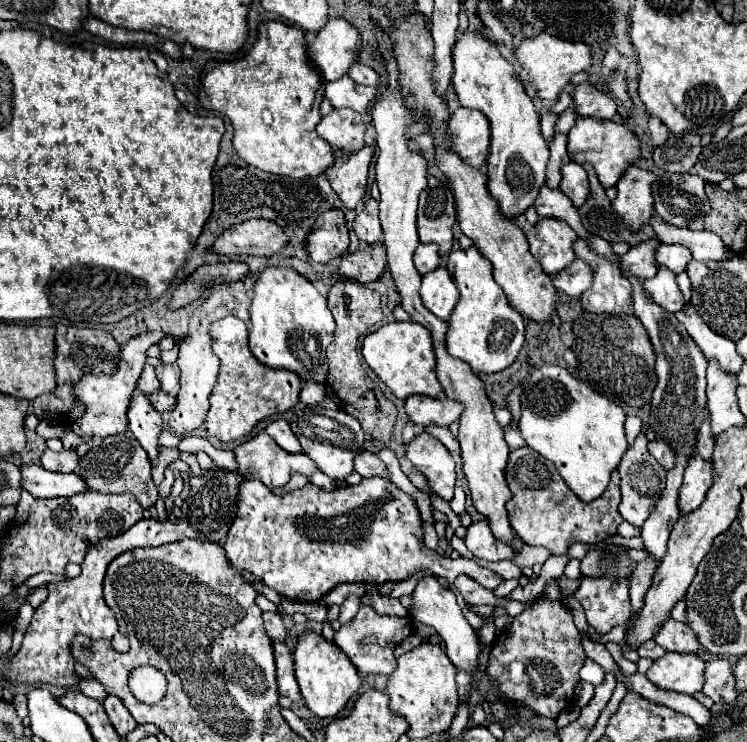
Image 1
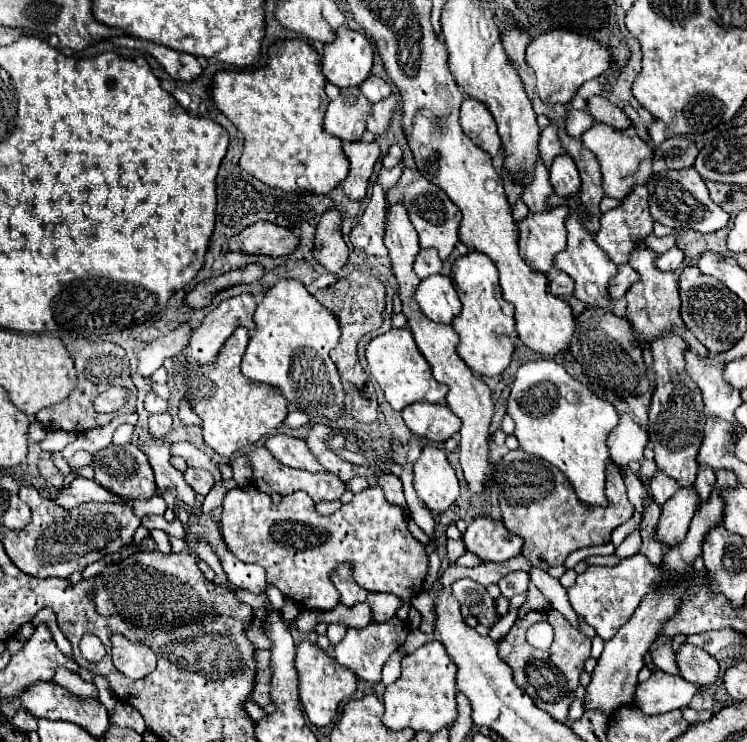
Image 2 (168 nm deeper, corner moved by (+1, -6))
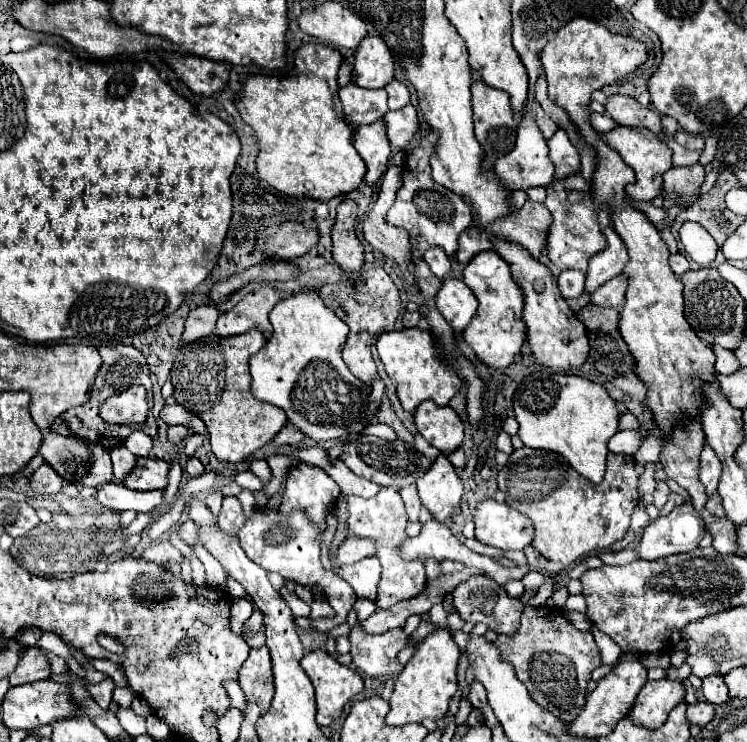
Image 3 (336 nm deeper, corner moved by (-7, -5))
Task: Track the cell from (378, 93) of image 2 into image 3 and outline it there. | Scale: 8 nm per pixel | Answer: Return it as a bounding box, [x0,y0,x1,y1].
[385,81,409,111]

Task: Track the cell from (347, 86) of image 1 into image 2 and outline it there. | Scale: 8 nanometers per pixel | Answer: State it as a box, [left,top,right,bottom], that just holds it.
[367,96,397,136]

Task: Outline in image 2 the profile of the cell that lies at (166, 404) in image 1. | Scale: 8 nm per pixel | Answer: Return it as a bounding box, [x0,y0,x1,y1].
[149,412,171,438]

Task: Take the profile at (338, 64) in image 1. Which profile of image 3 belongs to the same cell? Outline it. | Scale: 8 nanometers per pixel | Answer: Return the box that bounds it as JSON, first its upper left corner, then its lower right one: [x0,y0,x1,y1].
[353,37,393,89]

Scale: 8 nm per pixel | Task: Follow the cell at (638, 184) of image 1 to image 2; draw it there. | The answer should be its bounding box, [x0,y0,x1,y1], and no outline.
[595,186,653,264]

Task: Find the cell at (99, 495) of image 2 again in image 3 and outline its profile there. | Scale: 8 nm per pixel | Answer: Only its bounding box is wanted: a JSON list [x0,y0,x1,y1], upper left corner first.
[95,483,163,513]

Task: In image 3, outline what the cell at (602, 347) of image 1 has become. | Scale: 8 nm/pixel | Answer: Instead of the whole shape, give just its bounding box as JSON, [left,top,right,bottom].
[577,303,633,379]

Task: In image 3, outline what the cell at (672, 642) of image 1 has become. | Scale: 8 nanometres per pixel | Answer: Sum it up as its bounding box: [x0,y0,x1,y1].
[703,675,729,705]

